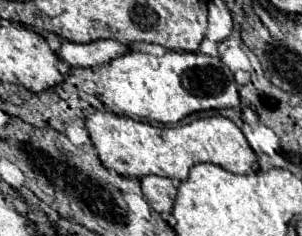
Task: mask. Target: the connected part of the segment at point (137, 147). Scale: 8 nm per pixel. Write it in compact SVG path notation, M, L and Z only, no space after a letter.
M96 111L86 119L86 129L98 149L102 165L124 177L142 179L146 175L162 175L186 181L190 167L196 163L214 163L230 173L250 173L258 161L240 127L228 117L195 119L186 125L167 127Z

